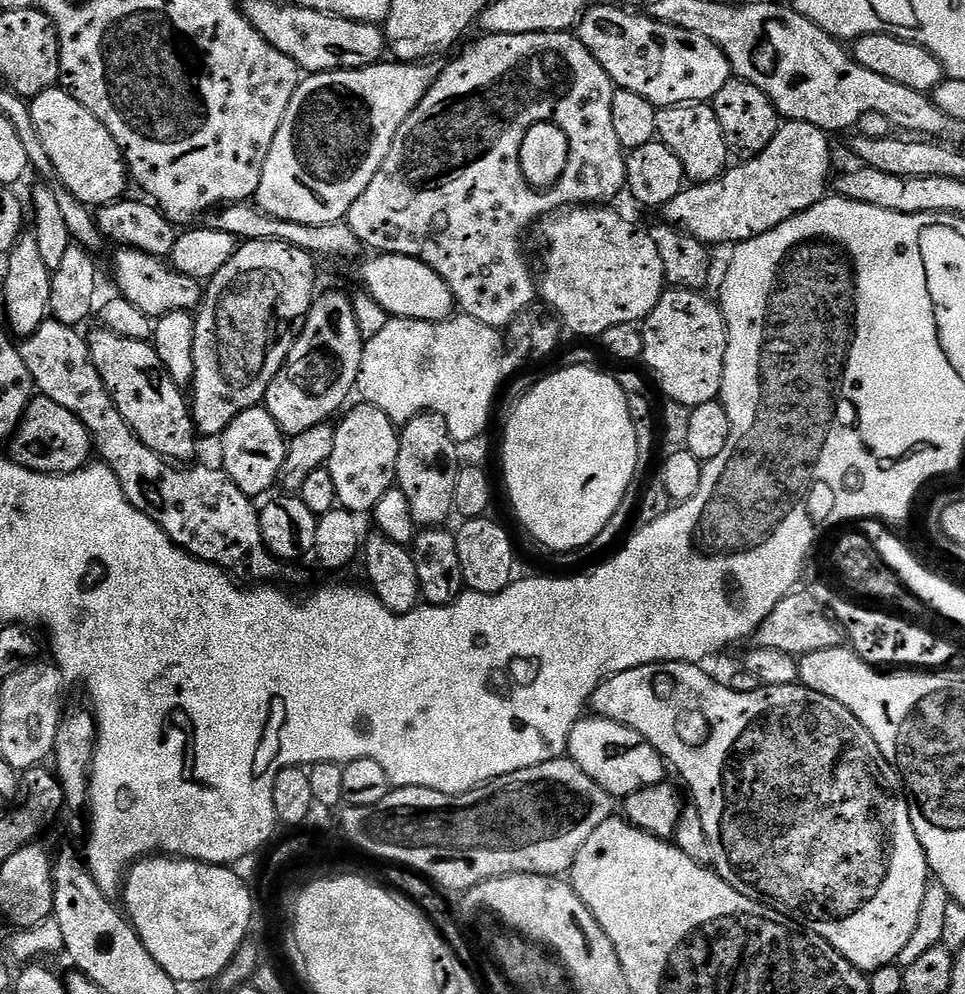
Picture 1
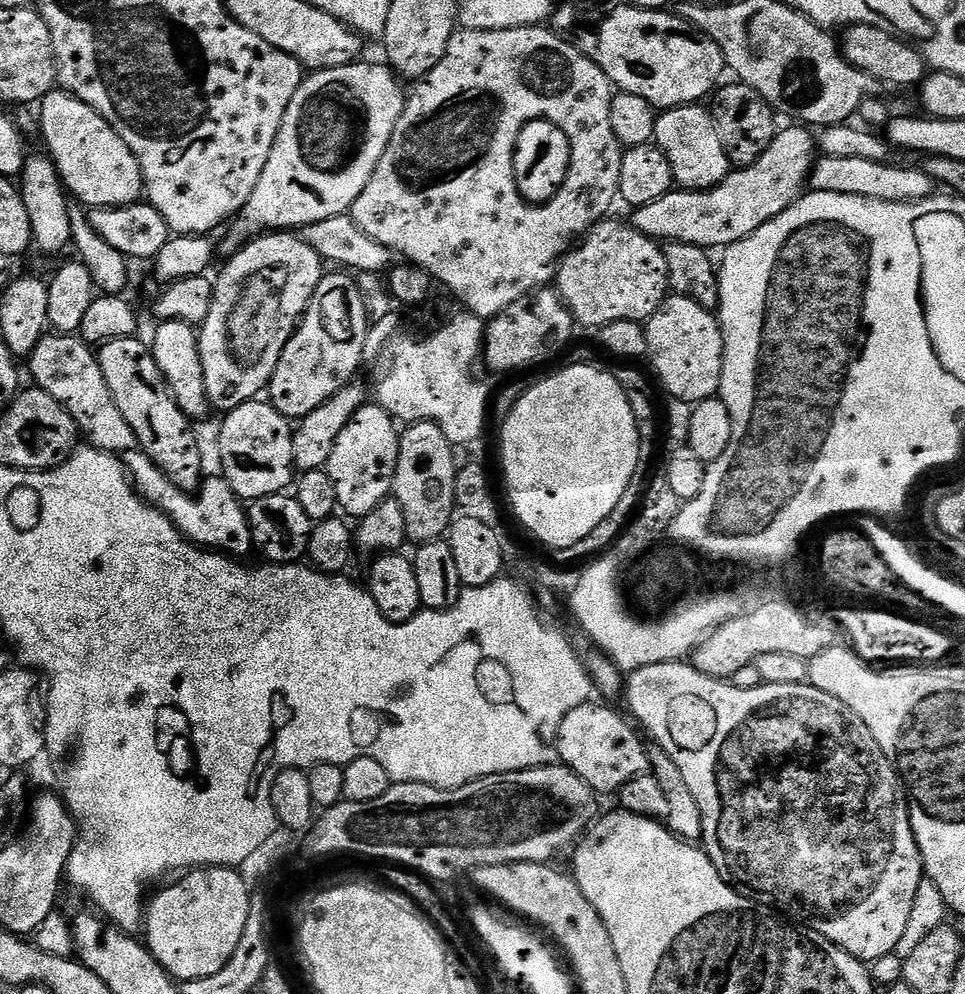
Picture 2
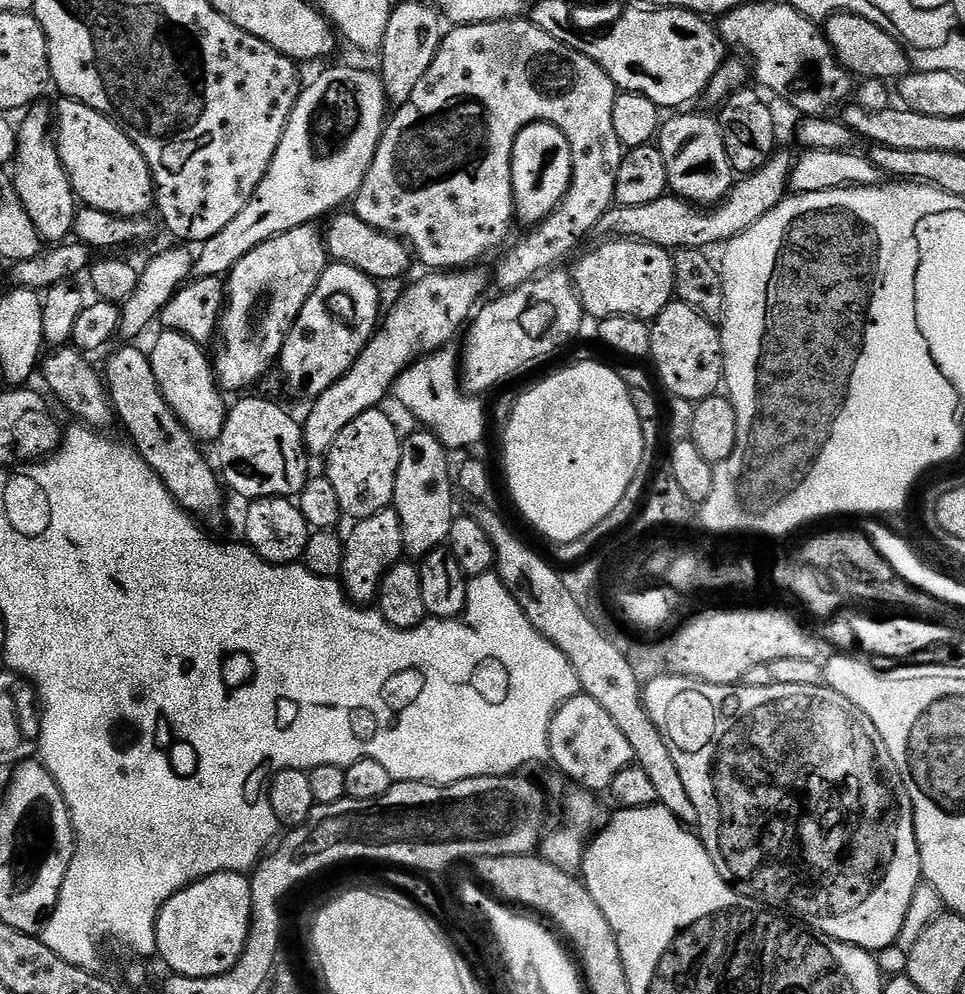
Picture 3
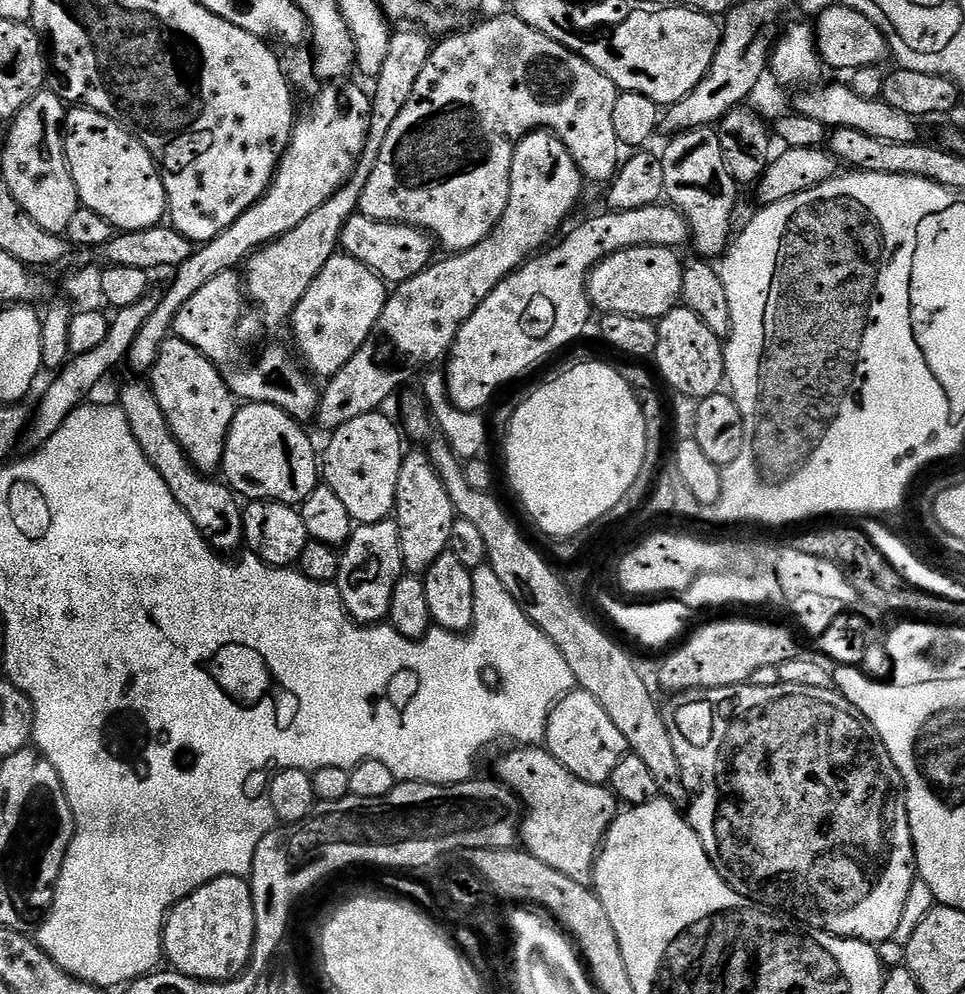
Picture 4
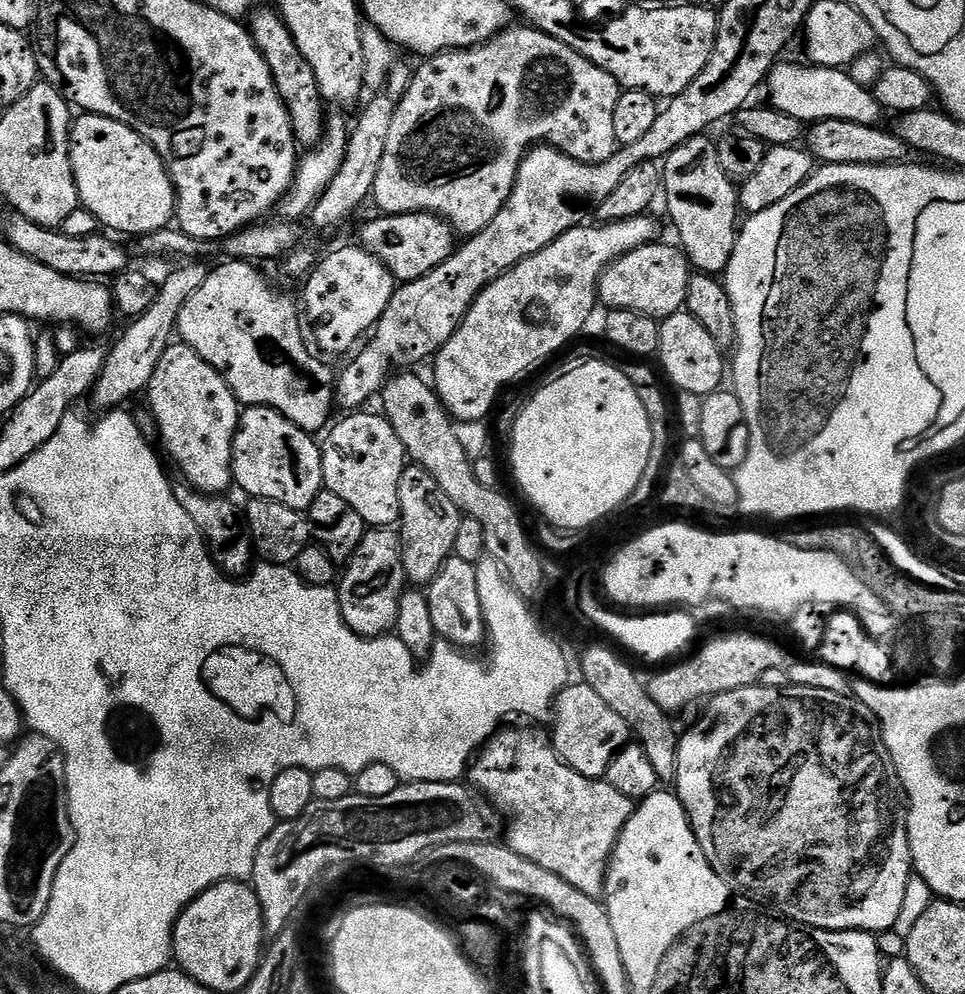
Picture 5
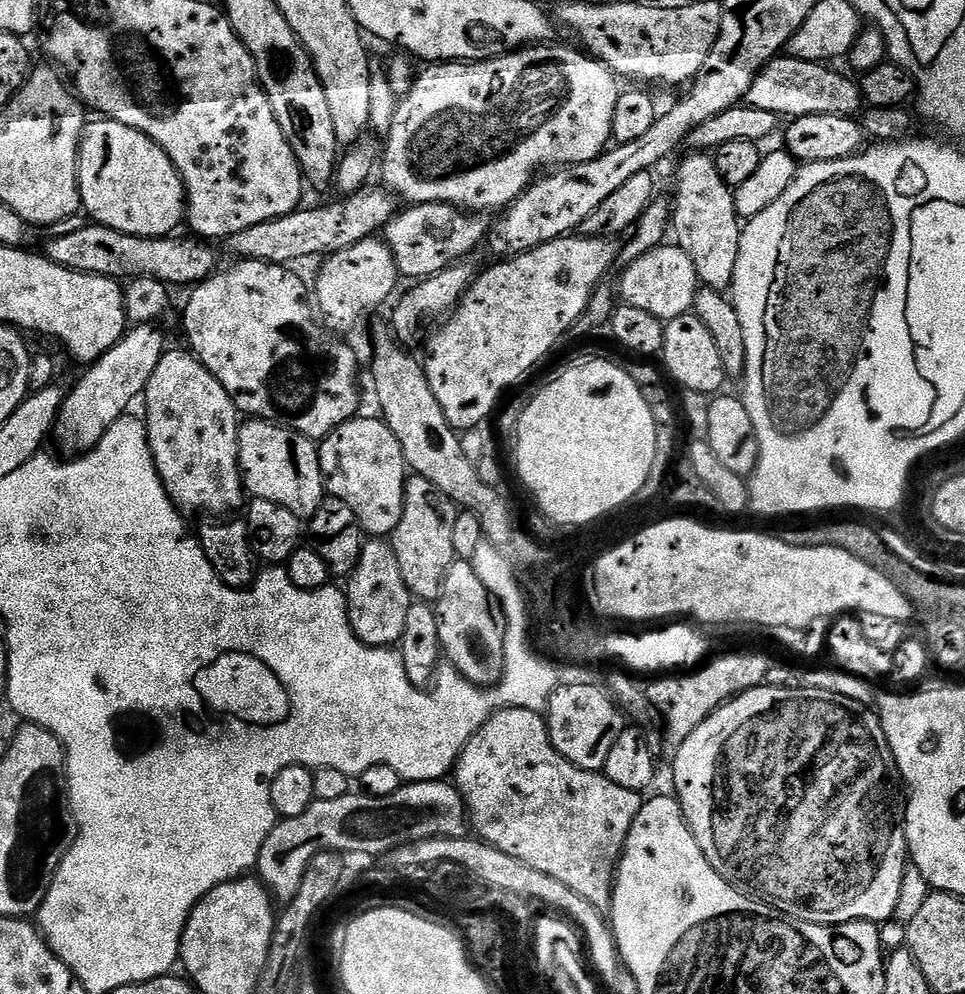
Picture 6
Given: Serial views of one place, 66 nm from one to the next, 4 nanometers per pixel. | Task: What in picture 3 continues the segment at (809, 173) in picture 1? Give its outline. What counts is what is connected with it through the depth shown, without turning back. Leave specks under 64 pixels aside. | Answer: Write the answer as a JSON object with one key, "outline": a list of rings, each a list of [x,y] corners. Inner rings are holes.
{"outline":[[[783,150],[777,151],[757,172],[747,173],[743,178],[737,179],[728,195],[707,210],[671,194],[665,194],[654,202],[646,202],[646,206],[613,206],[600,219],[599,235],[602,234],[601,237],[604,238],[635,238],[645,244],[669,250],[708,250],[711,249],[711,244],[723,245],[754,226],[754,222],[770,214],[770,210],[774,210],[774,206],[778,206],[785,199],[786,181],[793,167],[793,157],[788,157]]]}

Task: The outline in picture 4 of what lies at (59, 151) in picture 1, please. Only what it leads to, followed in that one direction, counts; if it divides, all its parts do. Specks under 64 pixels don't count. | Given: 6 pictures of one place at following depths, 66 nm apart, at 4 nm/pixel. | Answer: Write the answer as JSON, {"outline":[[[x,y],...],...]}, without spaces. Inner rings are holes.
{"outline":[[[72,106],[67,109],[64,118],[64,153],[68,159],[68,169],[74,178],[74,186],[80,195],[83,207],[100,215],[113,229],[120,232],[146,230],[165,219],[168,211],[166,190],[162,186],[160,169],[154,158],[142,146],[131,132],[126,131],[121,124],[115,124],[110,118],[98,114],[92,108]]]}

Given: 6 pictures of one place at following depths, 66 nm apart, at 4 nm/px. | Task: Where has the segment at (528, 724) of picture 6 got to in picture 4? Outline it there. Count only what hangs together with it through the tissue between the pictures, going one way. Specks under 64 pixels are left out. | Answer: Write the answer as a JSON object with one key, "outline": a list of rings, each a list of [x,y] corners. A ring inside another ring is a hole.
{"outline":[[[544,746],[512,750],[497,762],[496,772],[500,783],[511,788],[526,809],[520,825],[523,851],[534,854],[534,858],[546,862],[546,866],[554,866],[554,870],[566,874],[566,878],[587,881],[604,835],[618,815],[618,801],[612,789],[603,784],[582,782],[582,778],[570,774]]]}

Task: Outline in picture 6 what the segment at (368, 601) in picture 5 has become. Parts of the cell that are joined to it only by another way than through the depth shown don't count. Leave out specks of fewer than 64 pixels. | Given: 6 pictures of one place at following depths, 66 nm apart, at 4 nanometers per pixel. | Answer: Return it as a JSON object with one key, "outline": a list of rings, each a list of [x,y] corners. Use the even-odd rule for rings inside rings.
{"outline":[[[372,538],[360,551],[358,566],[347,577],[346,595],[348,598],[348,621],[354,634],[368,648],[391,648],[399,645],[402,630],[406,630],[406,613],[414,603],[414,597],[406,582],[402,582],[402,570],[398,567],[398,558],[394,554],[391,543],[384,538]]]}

